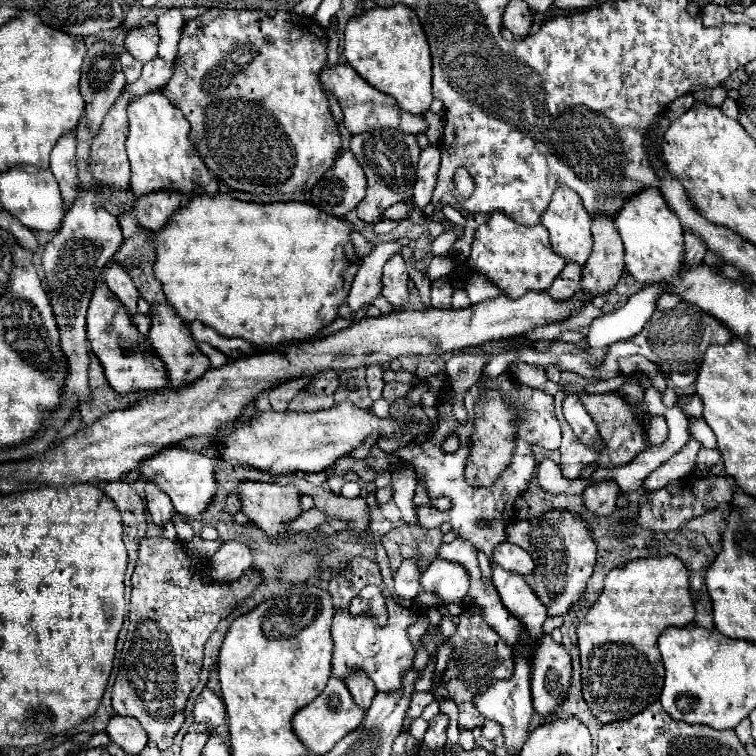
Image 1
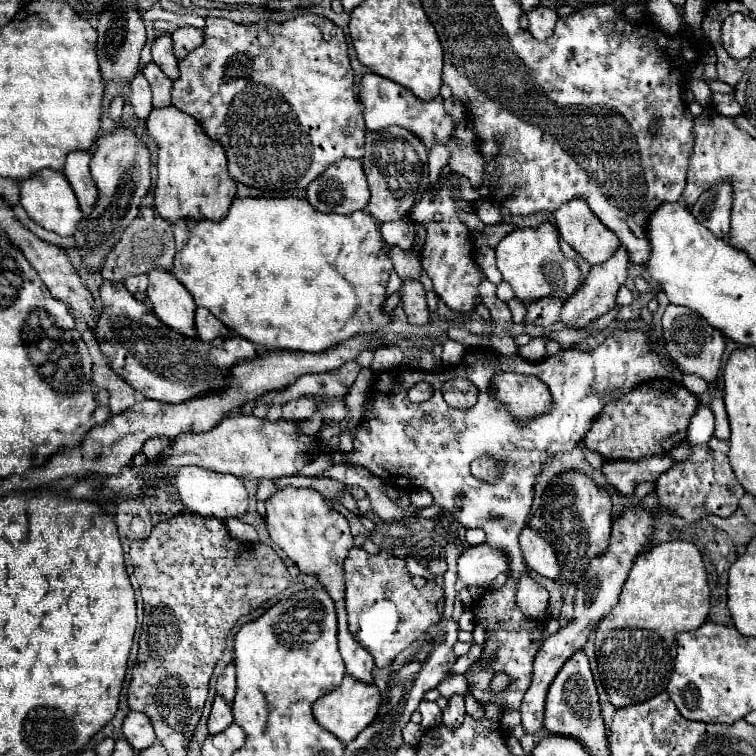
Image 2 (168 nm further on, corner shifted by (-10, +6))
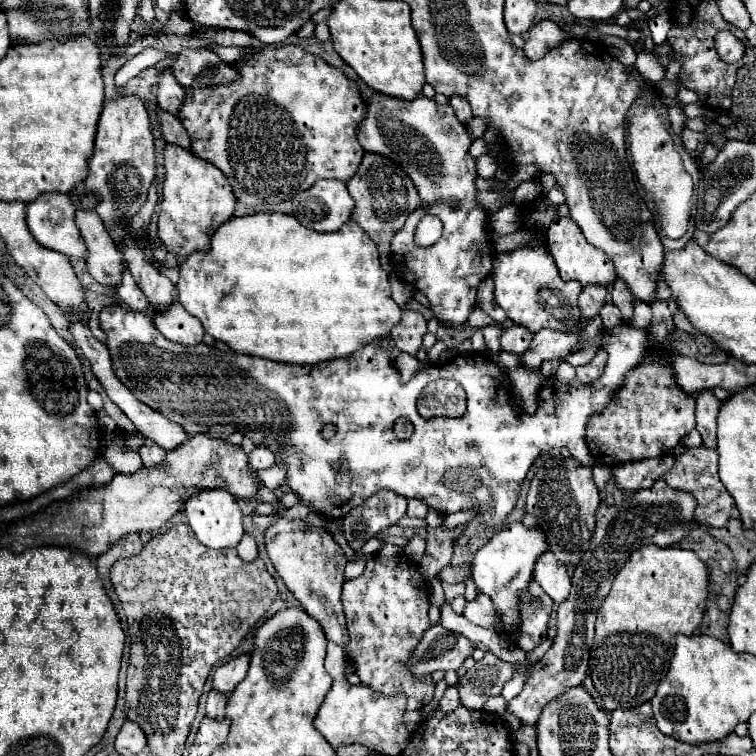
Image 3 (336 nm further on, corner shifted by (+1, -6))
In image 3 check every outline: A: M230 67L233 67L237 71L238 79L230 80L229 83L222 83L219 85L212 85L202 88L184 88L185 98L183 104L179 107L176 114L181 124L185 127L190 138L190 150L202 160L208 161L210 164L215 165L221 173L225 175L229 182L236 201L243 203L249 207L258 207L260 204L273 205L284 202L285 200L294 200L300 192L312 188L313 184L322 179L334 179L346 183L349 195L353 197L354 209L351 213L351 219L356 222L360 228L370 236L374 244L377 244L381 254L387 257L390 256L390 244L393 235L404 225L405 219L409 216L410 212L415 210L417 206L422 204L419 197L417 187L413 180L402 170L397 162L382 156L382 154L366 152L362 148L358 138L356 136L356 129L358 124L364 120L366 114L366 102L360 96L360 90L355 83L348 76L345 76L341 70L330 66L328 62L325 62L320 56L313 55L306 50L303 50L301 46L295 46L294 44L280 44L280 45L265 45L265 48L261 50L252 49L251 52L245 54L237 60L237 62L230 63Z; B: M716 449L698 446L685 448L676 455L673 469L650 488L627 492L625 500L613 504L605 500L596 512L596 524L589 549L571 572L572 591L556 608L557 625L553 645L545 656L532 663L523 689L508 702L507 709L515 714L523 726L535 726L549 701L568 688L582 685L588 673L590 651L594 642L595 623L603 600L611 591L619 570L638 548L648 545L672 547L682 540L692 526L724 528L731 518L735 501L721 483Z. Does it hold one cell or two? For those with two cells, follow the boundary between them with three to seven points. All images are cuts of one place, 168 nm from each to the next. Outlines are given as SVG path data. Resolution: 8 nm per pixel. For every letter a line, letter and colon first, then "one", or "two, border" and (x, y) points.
A: two, border (365, 151), (356, 172), (345, 182)
B: two, border (661, 479), (674, 489), (685, 491), (692, 496), (695, 500), (695, 523)

